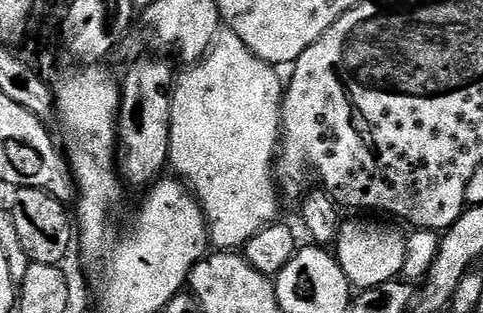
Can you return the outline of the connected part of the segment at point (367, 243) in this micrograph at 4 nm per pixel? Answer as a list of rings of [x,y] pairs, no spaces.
[[[347,218],[338,231],[336,258],[355,288],[365,289],[393,283],[403,274],[407,232],[401,226],[389,227],[386,223],[373,223],[373,218]]]

